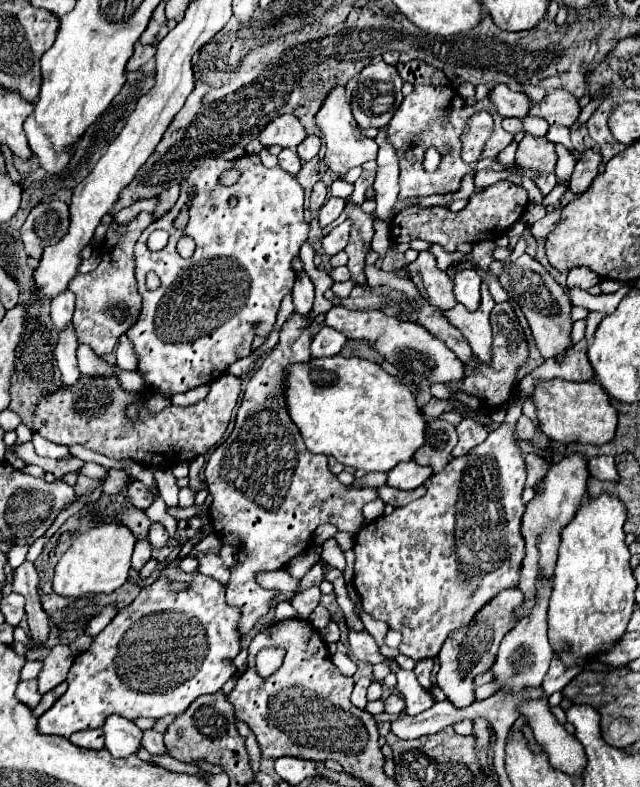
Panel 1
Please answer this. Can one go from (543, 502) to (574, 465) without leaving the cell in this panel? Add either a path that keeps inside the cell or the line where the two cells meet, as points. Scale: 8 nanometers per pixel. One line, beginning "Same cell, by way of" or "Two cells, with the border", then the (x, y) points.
Same cell, by way of (563, 483)

